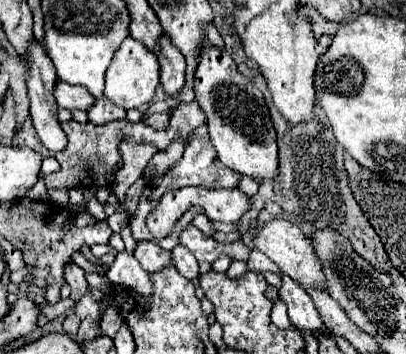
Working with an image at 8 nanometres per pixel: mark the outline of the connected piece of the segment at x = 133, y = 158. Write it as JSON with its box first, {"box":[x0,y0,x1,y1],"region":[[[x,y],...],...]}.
{"box":[112,140,156,200],"region":[[[124,140],[120,144],[120,154],[122,154],[122,168],[116,174],[116,182],[112,186],[112,190],[116,192],[116,196],[120,200],[124,200],[126,190],[142,178],[144,168],[148,164],[148,160],[156,154],[154,146],[142,146],[142,144],[134,144],[134,140]]]}

